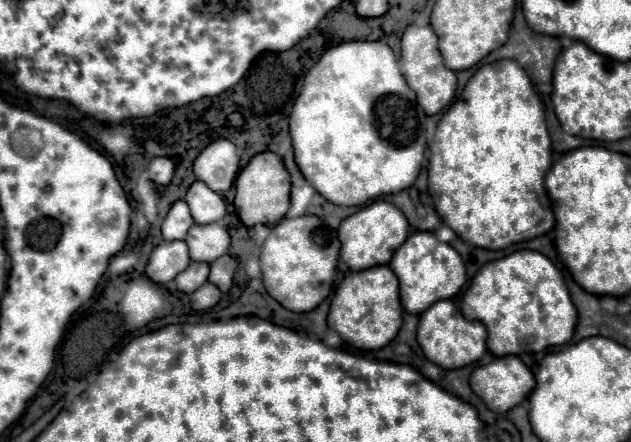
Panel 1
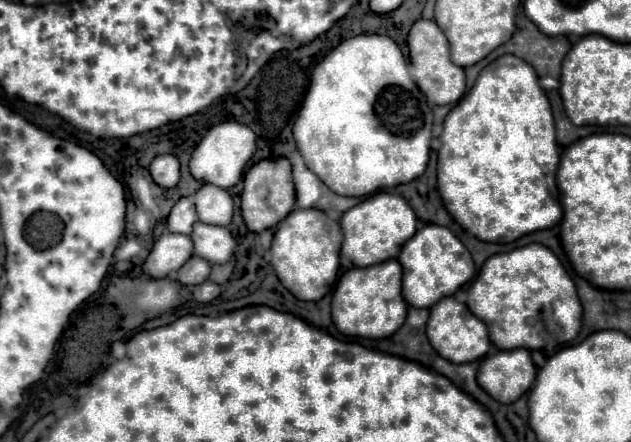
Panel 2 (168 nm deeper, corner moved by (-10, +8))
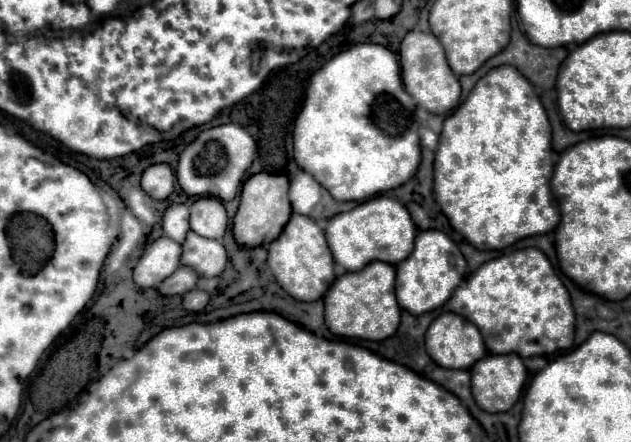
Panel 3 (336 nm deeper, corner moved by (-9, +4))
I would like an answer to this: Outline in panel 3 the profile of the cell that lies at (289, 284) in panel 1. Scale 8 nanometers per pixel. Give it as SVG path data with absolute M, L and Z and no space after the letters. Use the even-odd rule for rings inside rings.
M292 214L290 222L284 226L278 240L268 248L268 268L274 274L276 282L296 300L314 302L330 288L334 282L334 260L326 244L324 230L308 216Z

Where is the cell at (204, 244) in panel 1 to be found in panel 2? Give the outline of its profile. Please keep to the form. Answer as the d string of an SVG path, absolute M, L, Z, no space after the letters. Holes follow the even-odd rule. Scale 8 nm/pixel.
M195 222L191 240L195 244L195 254L211 264L225 264L235 250L235 238L231 230L223 226Z

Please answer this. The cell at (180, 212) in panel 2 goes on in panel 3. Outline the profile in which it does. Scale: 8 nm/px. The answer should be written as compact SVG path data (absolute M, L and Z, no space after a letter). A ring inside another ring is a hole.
M172 204L164 212L164 218L162 218L164 236L168 236L170 240L182 244L182 240L186 238L186 232L190 230L188 216L190 216L190 208L186 204Z

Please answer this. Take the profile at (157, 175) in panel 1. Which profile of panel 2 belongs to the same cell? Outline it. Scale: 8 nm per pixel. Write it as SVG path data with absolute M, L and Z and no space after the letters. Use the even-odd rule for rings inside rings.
M161 154L151 162L149 172L159 186L173 188L179 182L179 160L173 154Z

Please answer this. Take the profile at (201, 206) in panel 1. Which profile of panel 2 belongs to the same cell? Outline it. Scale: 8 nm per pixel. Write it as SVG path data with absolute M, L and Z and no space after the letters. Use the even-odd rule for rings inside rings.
M203 184L195 192L197 216L205 224L229 226L233 216L233 198L225 188L215 188L213 184Z

